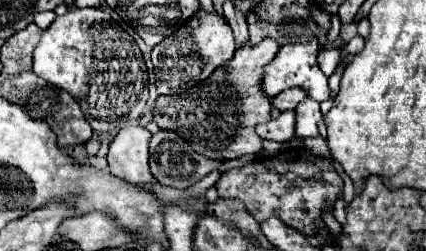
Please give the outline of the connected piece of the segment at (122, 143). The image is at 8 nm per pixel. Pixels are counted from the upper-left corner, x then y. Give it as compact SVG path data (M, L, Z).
M131 125L121 129L109 145L109 171L133 185L151 183L153 177L149 169L149 139L151 133L145 127Z

